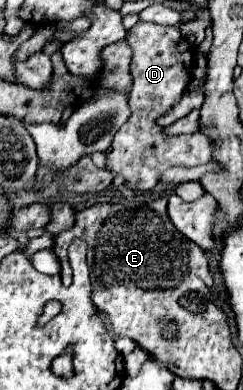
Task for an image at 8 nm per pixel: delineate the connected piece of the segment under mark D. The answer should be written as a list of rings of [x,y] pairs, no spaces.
[[[139,21],[127,35],[127,43],[133,49],[133,89],[131,89],[131,119],[115,133],[111,147],[107,149],[107,169],[123,175],[127,187],[133,191],[149,191],[159,183],[165,169],[183,165],[205,165],[211,159],[211,143],[201,133],[167,137],[155,123],[157,117],[167,113],[183,95],[191,83],[191,71],[195,61],[195,49],[175,27],[161,27],[155,23]]]

